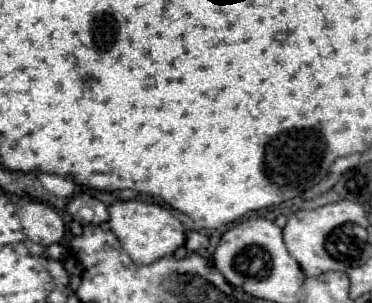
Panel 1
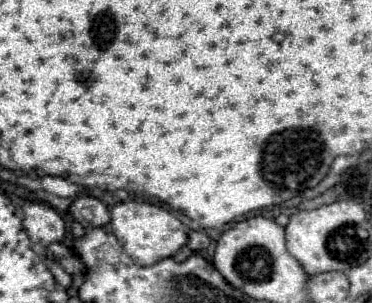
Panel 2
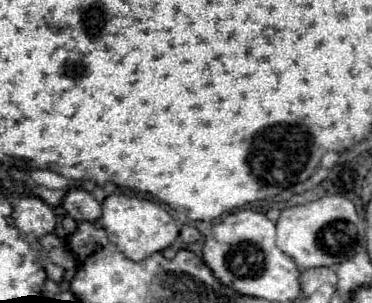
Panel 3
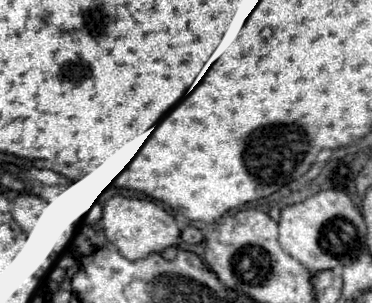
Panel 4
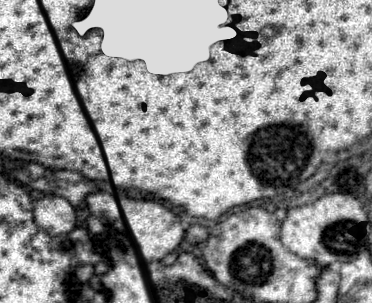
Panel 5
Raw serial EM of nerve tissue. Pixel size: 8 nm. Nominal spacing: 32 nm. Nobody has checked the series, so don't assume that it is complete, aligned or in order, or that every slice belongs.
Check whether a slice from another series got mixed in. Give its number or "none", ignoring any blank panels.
none

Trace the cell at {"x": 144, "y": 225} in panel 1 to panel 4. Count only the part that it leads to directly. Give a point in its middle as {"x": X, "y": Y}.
{"x": 138, "y": 228}

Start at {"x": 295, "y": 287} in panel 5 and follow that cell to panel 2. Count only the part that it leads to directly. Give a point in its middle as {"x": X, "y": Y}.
{"x": 253, "y": 257}

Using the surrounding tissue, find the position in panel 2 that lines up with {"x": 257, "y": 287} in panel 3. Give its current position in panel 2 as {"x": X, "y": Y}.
{"x": 268, "y": 293}

